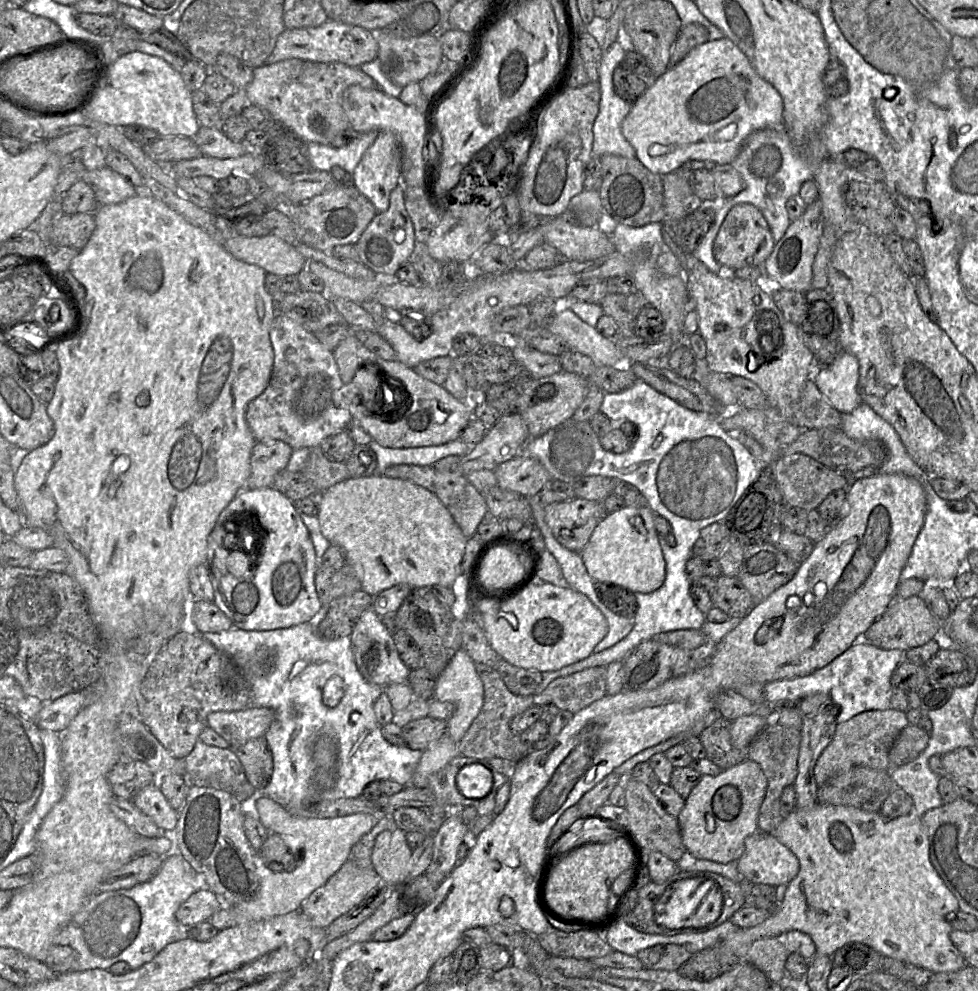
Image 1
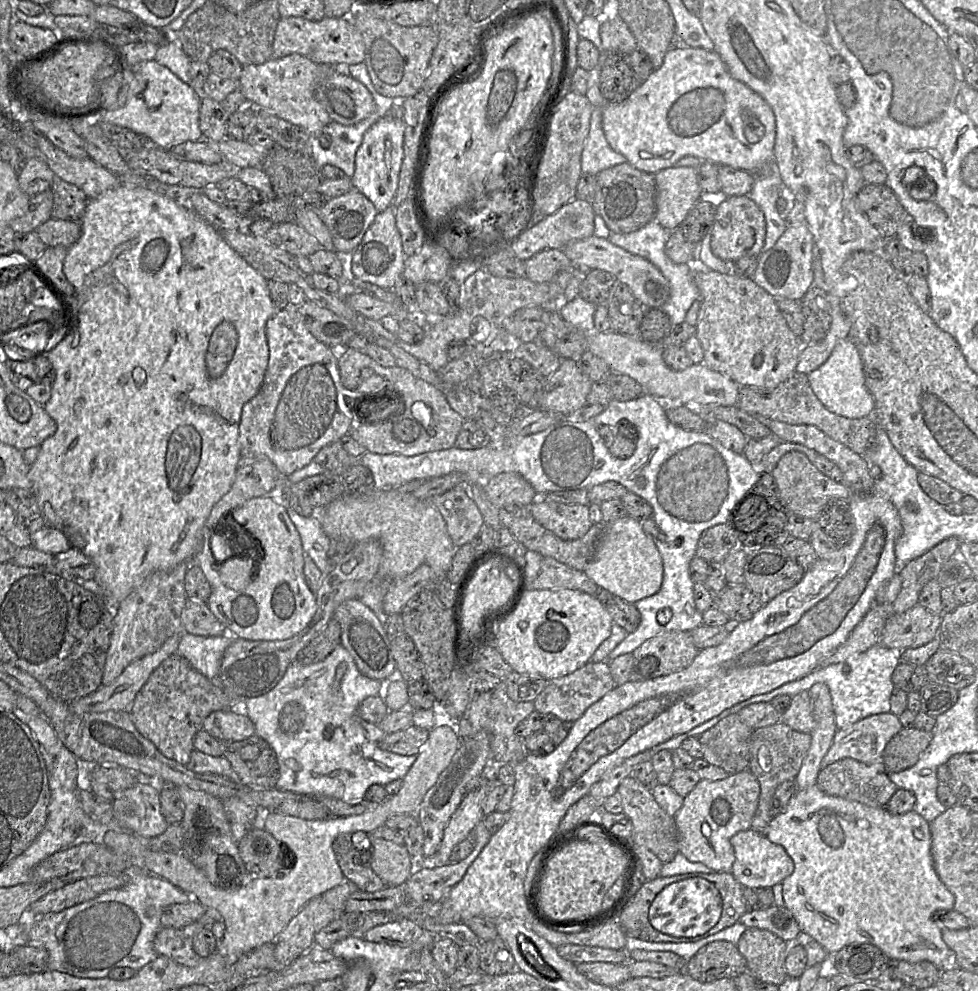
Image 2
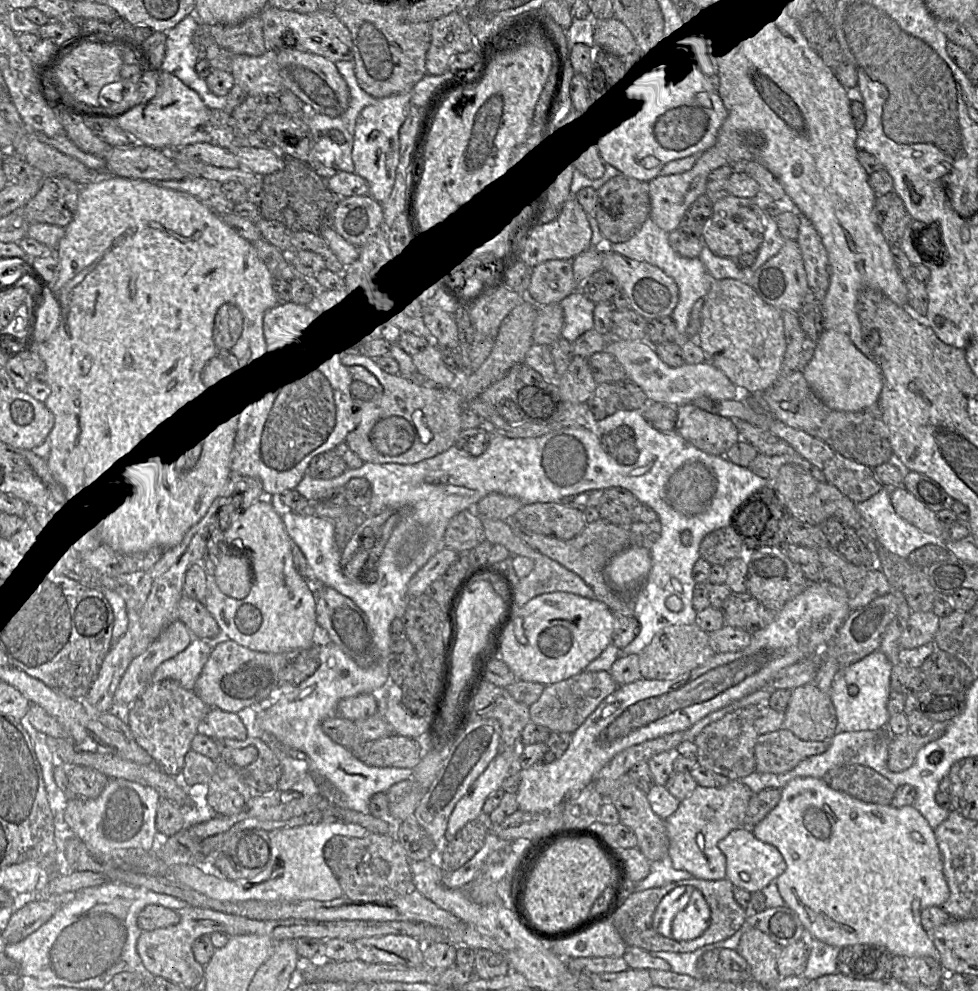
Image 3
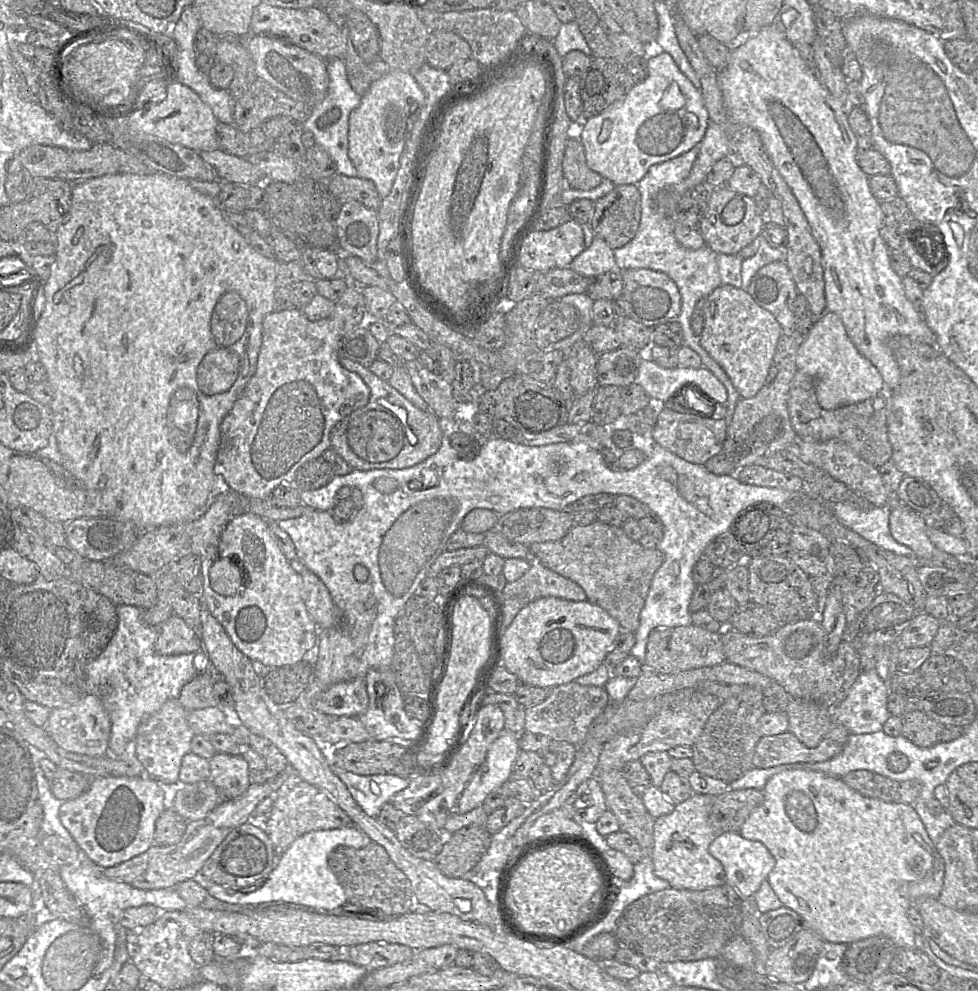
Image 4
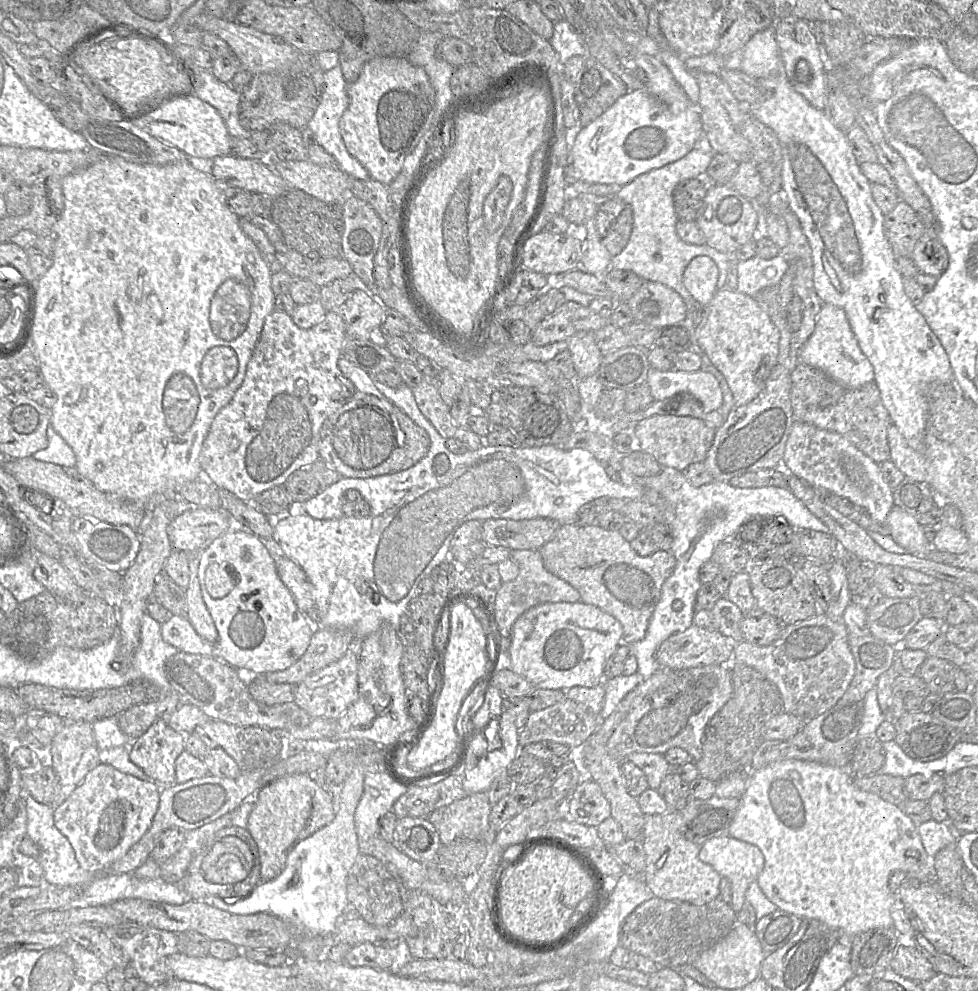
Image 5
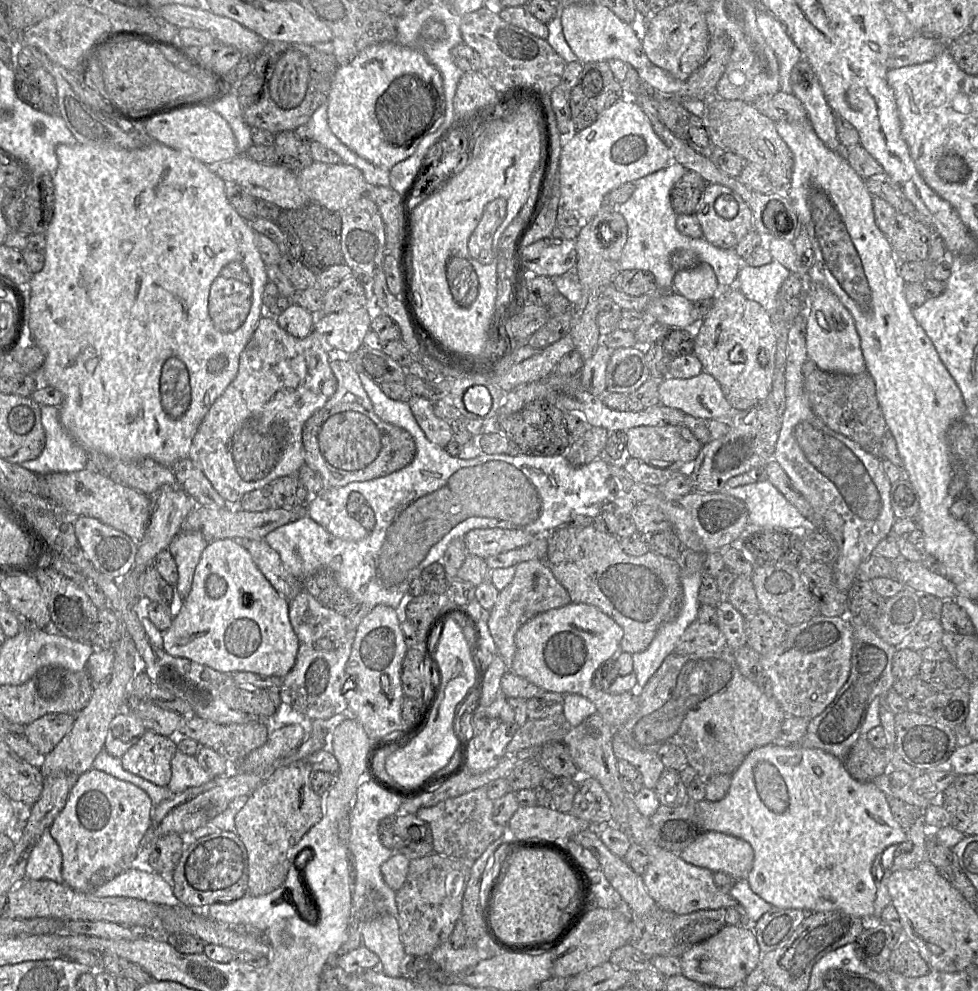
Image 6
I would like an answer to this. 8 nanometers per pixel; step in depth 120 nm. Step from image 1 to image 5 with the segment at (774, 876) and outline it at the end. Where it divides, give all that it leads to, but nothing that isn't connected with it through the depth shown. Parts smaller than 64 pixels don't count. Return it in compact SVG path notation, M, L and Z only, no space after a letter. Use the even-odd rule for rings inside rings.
M721 836L706 841L698 857L730 881L730 906L736 913L739 912L746 901L749 885L757 880L764 868L764 856L760 849L753 844Z

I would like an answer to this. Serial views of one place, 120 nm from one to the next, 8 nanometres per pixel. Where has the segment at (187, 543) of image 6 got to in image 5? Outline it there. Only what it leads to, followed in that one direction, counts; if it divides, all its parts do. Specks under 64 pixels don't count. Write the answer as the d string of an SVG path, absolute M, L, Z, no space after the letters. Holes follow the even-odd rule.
M201 551L187 553L189 555L190 569L190 581L188 587L185 589L187 618L202 638L214 643L218 639L218 631L203 600L198 579Z

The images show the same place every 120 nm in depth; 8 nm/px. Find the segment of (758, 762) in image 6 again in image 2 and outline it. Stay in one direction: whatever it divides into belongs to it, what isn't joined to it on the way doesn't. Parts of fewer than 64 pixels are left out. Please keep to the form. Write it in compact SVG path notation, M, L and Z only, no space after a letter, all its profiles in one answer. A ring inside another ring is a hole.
M817 785L797 791L790 800L785 812L773 817L765 836L773 843L782 846L794 862L793 873L782 881L784 906L793 914L801 932L813 937L828 955L834 955L851 943L870 943L881 949L891 960L904 960L911 963L928 961L943 971L953 965L954 952L942 939L942 928L938 926L932 913L937 910L950 911L955 897L938 877L931 853L931 832L929 823L914 810L905 814L892 814L886 807L873 808L865 804L823 793Z

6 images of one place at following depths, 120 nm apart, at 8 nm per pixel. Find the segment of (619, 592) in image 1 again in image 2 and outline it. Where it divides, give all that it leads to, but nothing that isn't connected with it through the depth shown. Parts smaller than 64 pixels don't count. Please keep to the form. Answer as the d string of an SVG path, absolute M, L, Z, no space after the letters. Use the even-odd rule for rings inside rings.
M599 586L593 597L603 604L615 624L622 627L627 633L636 630L640 623L640 613L635 604L625 602Z

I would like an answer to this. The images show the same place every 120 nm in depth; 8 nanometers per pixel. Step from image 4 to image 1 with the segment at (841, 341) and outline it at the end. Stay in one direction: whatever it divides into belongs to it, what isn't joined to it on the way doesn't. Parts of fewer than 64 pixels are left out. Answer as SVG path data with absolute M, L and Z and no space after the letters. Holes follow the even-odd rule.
M849 352L840 353L830 365L820 367L814 372L812 379L840 413L852 412L862 403L857 392L859 363Z

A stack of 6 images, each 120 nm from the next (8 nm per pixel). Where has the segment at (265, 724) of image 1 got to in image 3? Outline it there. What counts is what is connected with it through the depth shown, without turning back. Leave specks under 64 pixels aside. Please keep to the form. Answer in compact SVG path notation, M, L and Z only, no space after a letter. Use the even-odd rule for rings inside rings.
M211 708L199 723L198 733L213 739L243 740L247 738L249 731L237 713Z

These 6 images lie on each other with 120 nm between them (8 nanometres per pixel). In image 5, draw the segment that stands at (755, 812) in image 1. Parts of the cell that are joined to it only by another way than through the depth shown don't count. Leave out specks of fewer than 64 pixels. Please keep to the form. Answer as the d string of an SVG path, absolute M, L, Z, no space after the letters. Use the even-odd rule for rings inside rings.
M678 810L644 815L642 845L646 863L642 877L655 897L696 904L705 904L719 897L722 877L709 864L699 859L701 846L683 836L682 817Z

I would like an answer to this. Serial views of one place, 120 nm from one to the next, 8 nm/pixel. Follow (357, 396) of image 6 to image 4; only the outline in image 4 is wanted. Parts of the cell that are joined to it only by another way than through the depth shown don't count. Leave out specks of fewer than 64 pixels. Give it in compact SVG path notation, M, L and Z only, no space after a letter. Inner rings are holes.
M346 357L339 363L359 374L370 388L367 405L358 408L338 422L331 431L331 447L353 470L404 469L412 467L435 454L442 442L439 418L430 410L422 410L398 390L382 380L369 367Z

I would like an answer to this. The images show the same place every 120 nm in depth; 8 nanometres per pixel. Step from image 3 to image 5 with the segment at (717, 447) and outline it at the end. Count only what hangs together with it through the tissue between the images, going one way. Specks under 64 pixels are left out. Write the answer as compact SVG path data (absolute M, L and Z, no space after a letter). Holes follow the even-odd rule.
M653 415L634 427L636 448L651 455L661 467L683 471L688 466L704 462L717 429L695 417Z

